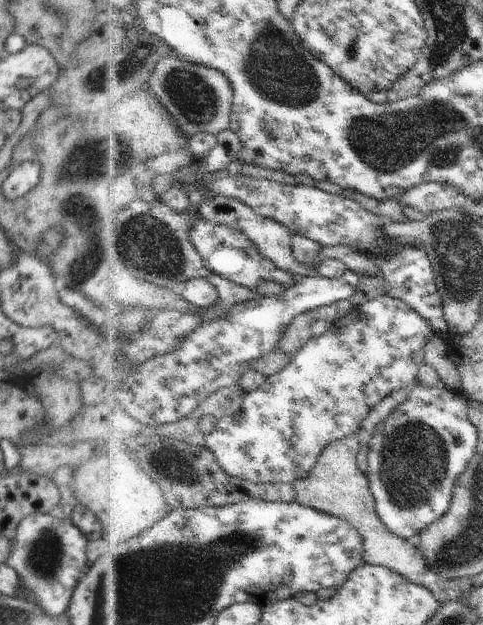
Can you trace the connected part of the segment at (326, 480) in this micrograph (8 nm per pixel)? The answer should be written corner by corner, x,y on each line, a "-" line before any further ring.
359,432
330,443
311,475
294,483
299,492
296,500
306,506
350,521
364,535
366,549
364,563
393,568
405,574
405,577
412,582
422,584
423,576
425,580
425,575
429,572
429,562
417,545
411,545
404,537
393,533
381,519
369,476
360,467
362,451
362,435

